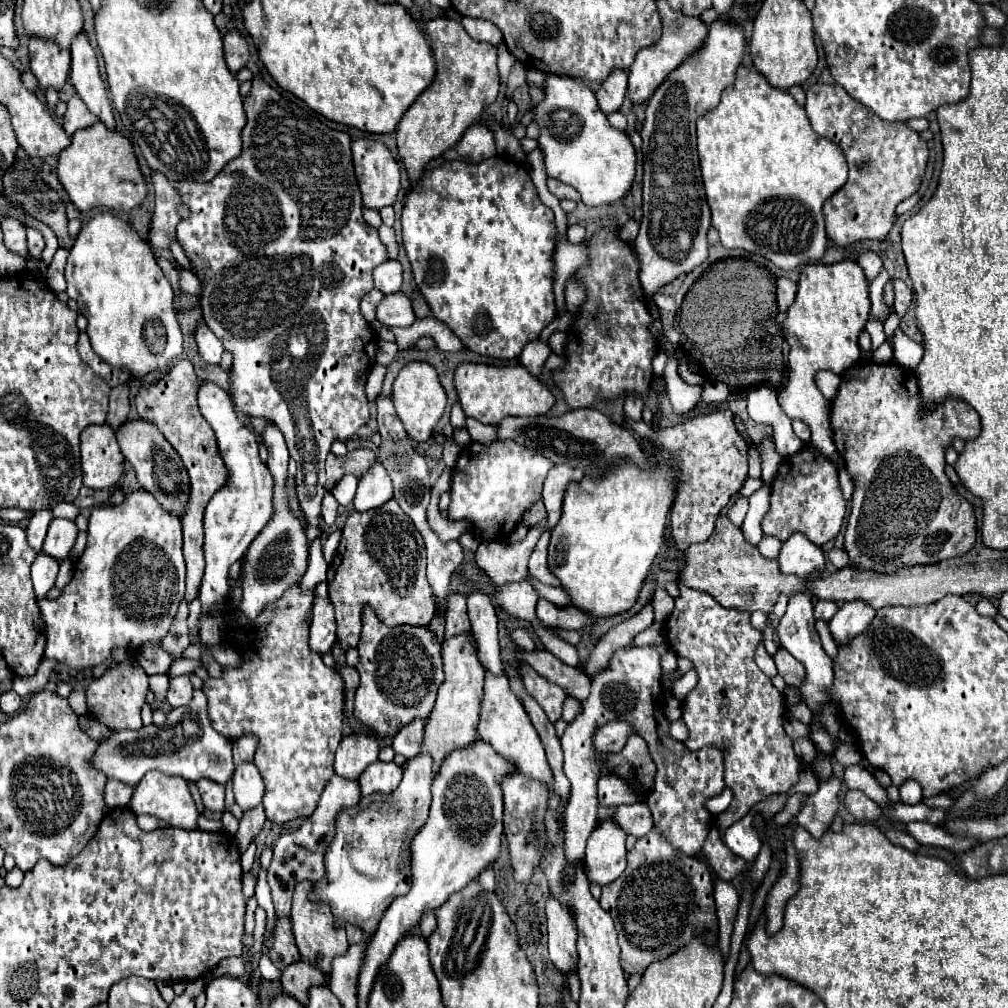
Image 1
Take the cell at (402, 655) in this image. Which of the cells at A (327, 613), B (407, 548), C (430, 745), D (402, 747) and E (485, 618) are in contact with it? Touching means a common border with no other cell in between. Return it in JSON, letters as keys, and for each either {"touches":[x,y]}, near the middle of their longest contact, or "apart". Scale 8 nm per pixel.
{"A":"apart","B":{"touches":[381,622]},"C":{"touches":[441,683]},"D":{"touches":[410,722]},"E":"apart"}

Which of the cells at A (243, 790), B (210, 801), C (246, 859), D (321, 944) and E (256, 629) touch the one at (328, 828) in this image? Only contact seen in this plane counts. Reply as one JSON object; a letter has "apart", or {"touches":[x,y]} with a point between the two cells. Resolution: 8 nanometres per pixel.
{"A":"apart","B":"apart","C":"apart","D":{"touches":[293,892]},"E":{"touches":[320,796]}}

